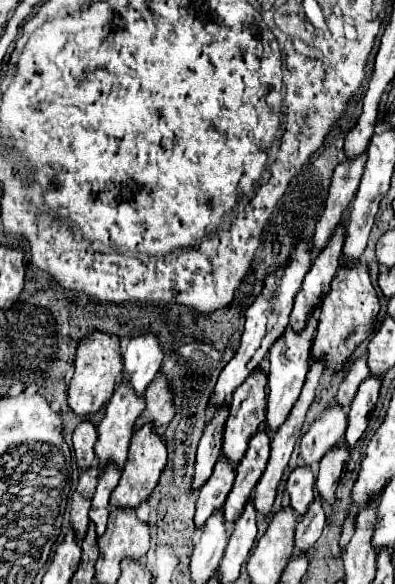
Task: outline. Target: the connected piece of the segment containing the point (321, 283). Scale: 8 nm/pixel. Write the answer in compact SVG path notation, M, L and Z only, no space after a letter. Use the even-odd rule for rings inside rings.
M339 223L333 231L329 243L319 251L319 255L313 259L313 265L303 279L301 291L295 297L295 305L289 317L289 323L295 331L303 329L307 323L307 317L317 311L321 305L321 299L331 289L331 281L335 277L337 267L341 265L343 255L343 241L345 241L345 223Z

